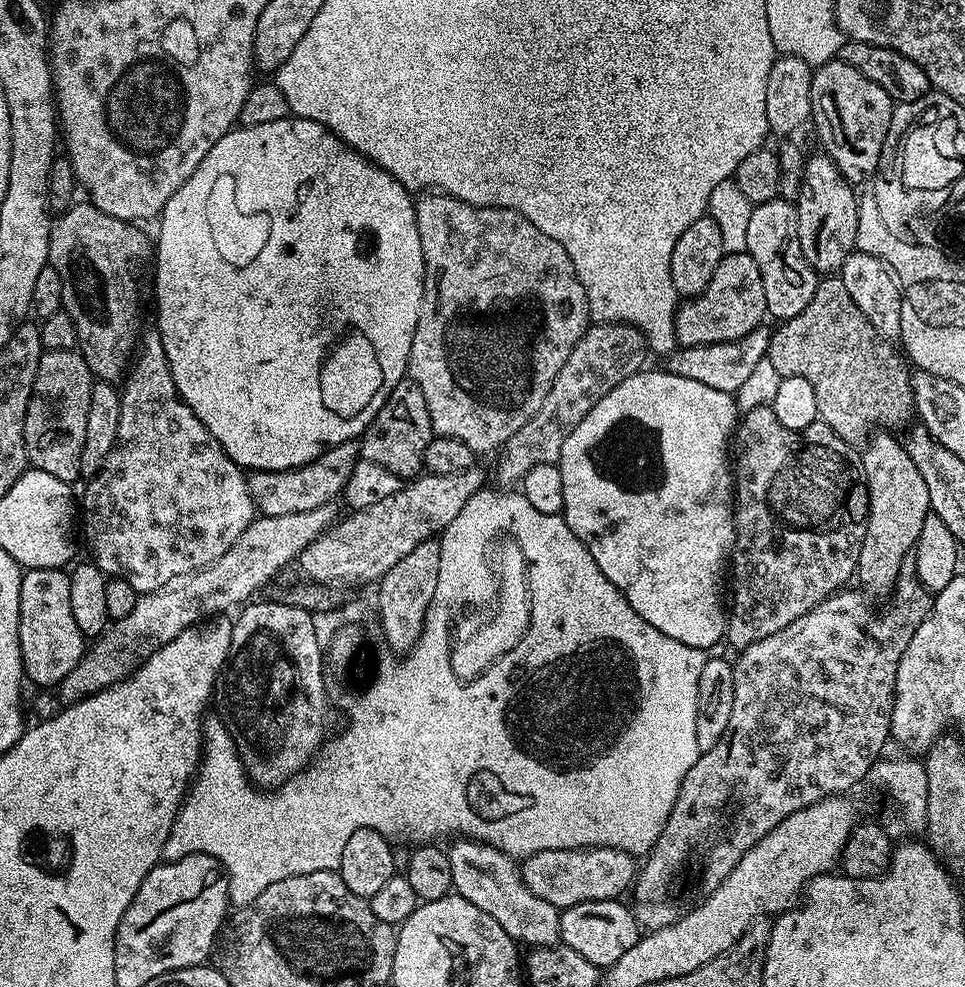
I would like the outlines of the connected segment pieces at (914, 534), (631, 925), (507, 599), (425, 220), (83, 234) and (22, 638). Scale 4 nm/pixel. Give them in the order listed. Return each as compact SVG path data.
M877 431L867 437L864 452L862 448L862 471L868 483L868 525L855 579L860 580L859 587L869 597L891 597L902 562L915 549L922 522L930 515L926 481L918 474L907 447L892 436L895 435L891 431Z
M595 900L582 902L578 906L570 906L560 913L560 939L570 950L582 954L586 962L594 962L594 966L601 970L609 968L634 942L638 942L642 935L640 923L632 913L627 903L615 900Z
M508 542L500 552L500 584L504 587L504 601L500 604L500 620L509 624L509 632L499 632L492 624L473 627L470 642L452 646L454 672L465 682L484 675L486 669L497 664L514 646L518 646L522 632L530 622L530 597L528 595L528 574L524 554L519 544Z
M436 190L431 194L424 194L415 201L416 221L418 222L418 234L422 242L422 254L424 255L424 297L418 314L418 326L414 330L414 342L410 346L410 358L408 359L407 375L418 386L422 386L422 394L426 397L426 410L430 414L432 431L435 435L446 438L458 438L458 442L466 442L474 454L480 452L492 452L504 447L504 443L546 402L546 394L554 386L554 378L558 378L558 370L570 358L574 346L584 336L590 327L588 315L588 299L582 282L578 282L574 266L570 262L570 254L550 238L550 234L542 234L534 222L522 218L514 210L505 208L479 208L473 204L462 202L453 196L446 196Z
M77 202L71 208L67 208L65 212L59 213L51 221L48 229L48 264L58 270L58 278L62 278L62 302L64 303L63 311L74 322L76 327L76 339L78 341L78 351L84 356L84 360L90 366L93 377L116 382L125 375L126 369L129 367L130 361L134 356L134 349L138 344L138 332L136 336L136 315L140 312L140 288L136 285L136 275L140 272L140 259L150 252L150 236L143 232L143 227L137 226L135 223L127 220L119 220L110 214L106 214L102 210L98 210L90 202Z
M30 568L23 573L18 642L25 677L44 690L59 686L83 658L86 637L78 630L70 611L70 575L64 568Z

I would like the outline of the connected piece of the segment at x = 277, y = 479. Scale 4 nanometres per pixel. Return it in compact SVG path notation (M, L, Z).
M354 439L326 449L306 466L273 472L249 471L246 479L257 513L266 516L298 514L306 510L318 510L318 506L333 503L343 493L346 482L350 482L350 474L354 474L354 466L361 459L360 441Z

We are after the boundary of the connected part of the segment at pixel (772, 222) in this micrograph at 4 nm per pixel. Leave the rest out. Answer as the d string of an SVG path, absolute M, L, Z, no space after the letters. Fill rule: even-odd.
M781 198L765 204L757 204L750 214L750 226L746 233L748 253L758 262L758 274L762 274L762 290L766 290L768 316L783 322L802 314L814 298L818 283L816 269L806 262L802 246L798 242L798 214L795 203Z

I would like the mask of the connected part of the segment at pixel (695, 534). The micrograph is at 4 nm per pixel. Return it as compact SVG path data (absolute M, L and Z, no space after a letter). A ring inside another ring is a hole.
M641 370L641 371L639 371L639 372L635 372L635 373L634 373L634 374L633 374L633 375L632 375L632 376L631 376L631 377L630 377L630 378L626 378L626 382L618 382L618 386L614 386L614 390L610 390L610 394L606 394L606 398L602 398L602 399L601 399L601 400L599 400L599 402L597 402L597 404L596 404L596 405L595 405L595 406L594 406L594 410L590 410L590 414L586 414L586 418L582 418L582 422L578 422L578 426L576 426L576 427L575 427L575 428L574 428L574 430L572 430L572 431L571 431L571 432L570 432L570 434L569 434L569 435L568 435L568 437L567 437L567 438L566 438L566 442L564 442L564 443L563 443L563 444L562 444L562 454L561 454L561 455L560 455L560 459L559 459L559 461L558 461L558 463L559 463L559 466L560 466L560 473L561 473L561 474L562 474L562 502L563 502L563 503L564 503L564 510L563 510L563 513L562 513L562 515L563 515L563 517L564 517L564 521L565 521L565 522L567 522L567 523L568 523L568 525L569 525L569 526L570 526L570 530L571 530L571 531L572 531L572 533L574 533L574 534L575 534L575 535L576 535L576 536L577 536L577 537L578 537L578 539L580 539L580 540L581 540L581 542L582 542L582 543L583 543L583 544L584 544L584 545L585 545L585 546L586 546L586 550L590 550L590 554L591 554L591 555L592 555L592 557L593 557L593 558L594 558L594 562L595 562L595 563L596 563L596 565L597 565L597 566L598 566L598 570L602 570L602 574L606 574L606 578L607 578L607 579L608 579L608 581L610 581L610 582L611 582L611 583L612 583L612 584L613 584L613 586L614 586L614 587L616 587L616 589L617 589L617 590L618 590L618 591L619 591L619 592L621 592L621 593L622 593L622 594L623 594L623 595L624 595L624 597L625 597L625 598L626 598L626 602L630 602L630 606L631 606L631 607L632 607L632 609L633 609L633 610L635 610L635 612L636 612L636 613L638 613L638 615L639 615L639 616L641 616L641 618L642 618L642 619L644 619L644 620L645 620L645 622L647 622L647 623L648 623L648 624L649 624L649 625L650 625L650 626L654 626L654 630L662 630L662 634L666 634L666 638L674 638L674 639L675 639L675 640L677 640L677 641L678 641L678 642L682 642L682 643L683 643L683 644L685 644L685 645L686 645L686 646L694 646L694 647L695 647L695 648L702 648L702 649L705 649L705 650L712 650L712 647L714 647L714 646L715 646L715 644L716 644L716 643L718 643L718 642L719 642L719 640L721 640L721 641L723 641L723 640L724 640L724 639L725 639L725 636L726 636L726 633L727 633L727 630L728 630L728 612L727 612L727 611L726 611L726 569L727 569L727 568L728 568L728 567L729 567L729 564L730 564L730 557L731 557L731 554L732 554L732 545L733 545L733 544L735 544L735 542L736 542L736 518L735 518L735 515L734 515L734 472L733 472L733 469L732 469L732 468L731 468L731 467L730 467L730 456L729 456L729 460L728 460L728 444L729 444L729 448L730 448L730 441L731 441L731 440L732 440L732 439L733 439L733 436L734 436L734 433L735 433L735 431L736 431L736 429L737 429L737 427L738 427L738 407L737 407L737 402L736 402L736 400L735 400L735 399L734 399L734 396L733 396L733 393L730 393L730 392L723 392L723 391L722 391L722 390L714 390L714 389L713 389L713 388L711 388L711 387L710 387L710 386L702 386L702 382L693 382L693 381L692 381L692 379L691 379L691 378L678 378L678 377L677 377L677 376L675 376L675 375L674 375L674 374L670 374L670 373L669 373L669 372L667 372L667 371L666 371L666 370L660 370L660 372L648 372L648 371L649 371L649 370Z

